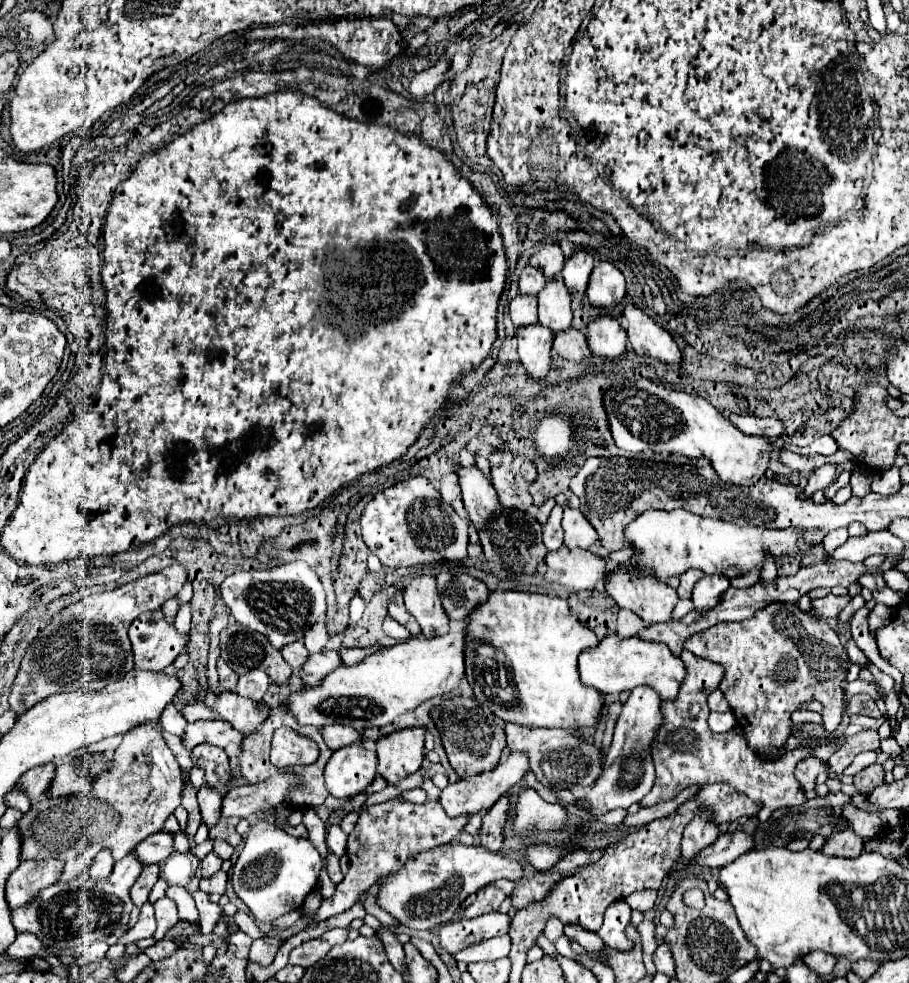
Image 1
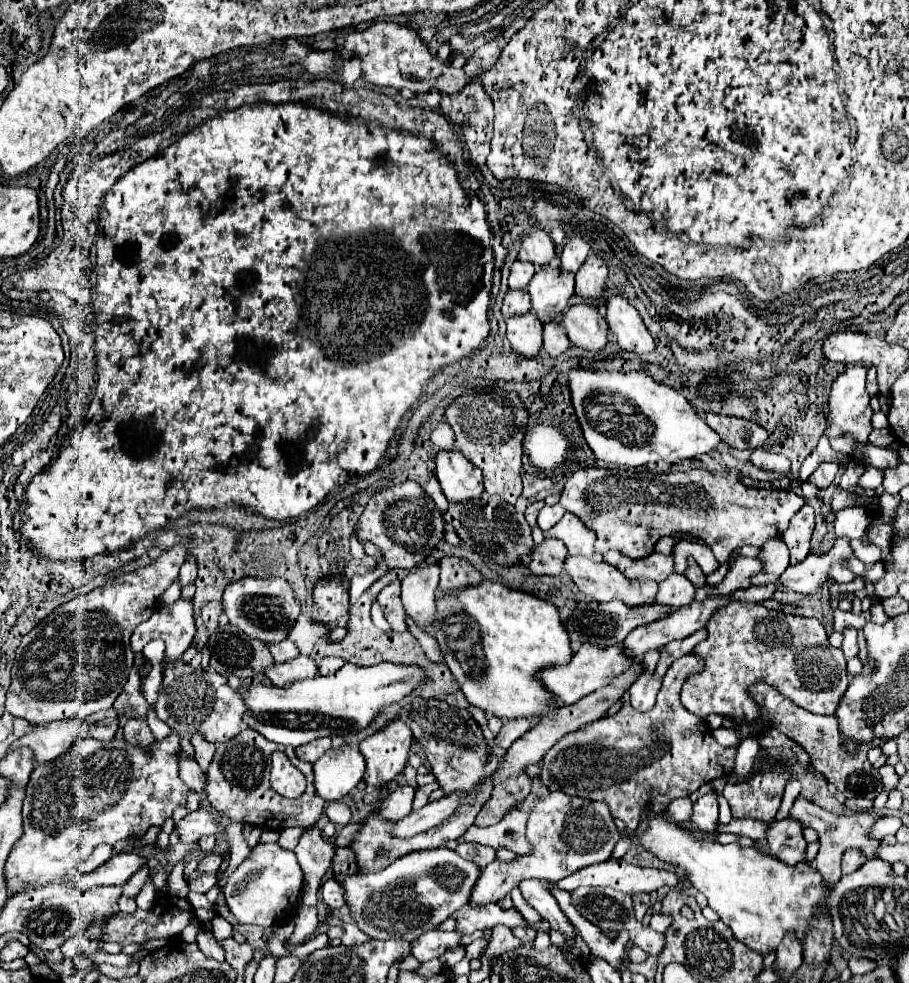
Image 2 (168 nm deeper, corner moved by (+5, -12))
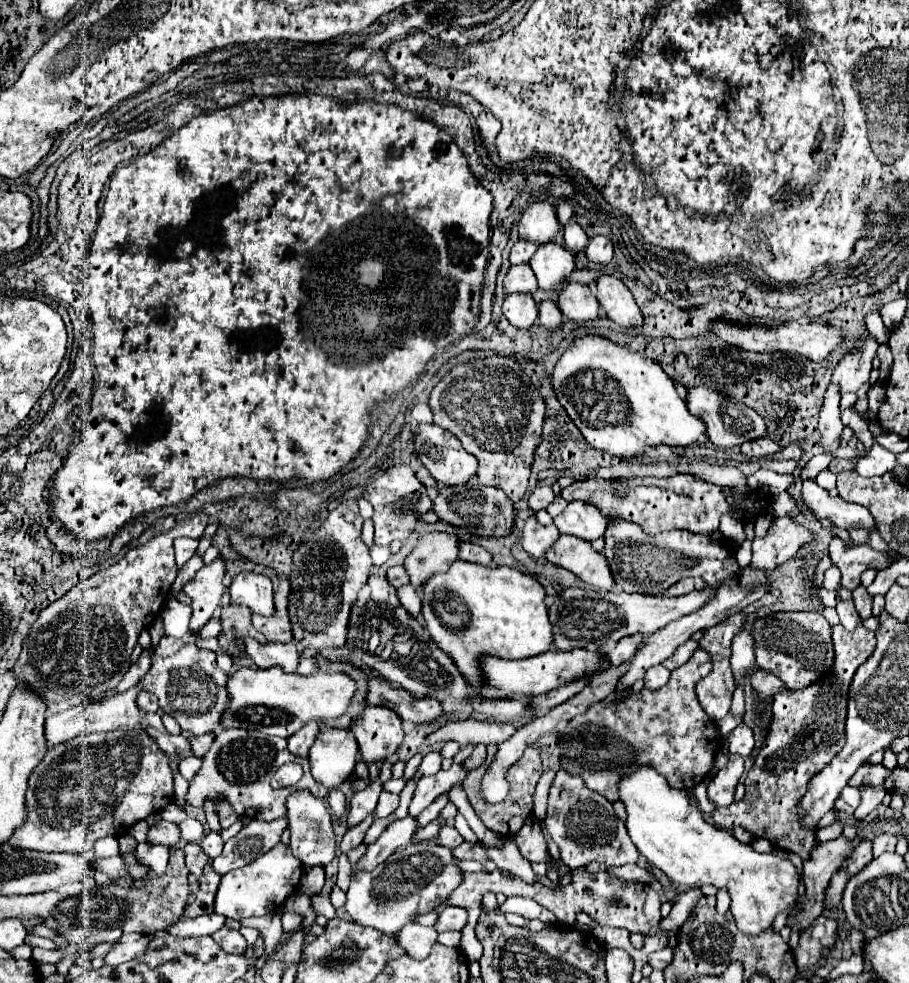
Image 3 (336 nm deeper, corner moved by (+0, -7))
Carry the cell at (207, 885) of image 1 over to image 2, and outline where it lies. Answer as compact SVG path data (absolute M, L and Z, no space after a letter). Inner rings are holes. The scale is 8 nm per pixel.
M193 872L193 874L191 874L191 878L189 878L189 890L199 892L199 894L207 894L215 884L217 884L215 874L213 874L213 876L209 876L209 874Z

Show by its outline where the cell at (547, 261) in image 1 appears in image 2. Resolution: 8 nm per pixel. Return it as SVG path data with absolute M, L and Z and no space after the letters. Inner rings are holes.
M535 230L523 238L517 258L521 262L531 262L537 268L547 266L555 258L555 244L551 242L547 232Z

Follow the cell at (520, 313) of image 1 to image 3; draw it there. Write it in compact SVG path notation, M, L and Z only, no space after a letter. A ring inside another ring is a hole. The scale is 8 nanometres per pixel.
M528 263L512 265L504 277L504 291L514 293L534 293L538 289L536 275Z

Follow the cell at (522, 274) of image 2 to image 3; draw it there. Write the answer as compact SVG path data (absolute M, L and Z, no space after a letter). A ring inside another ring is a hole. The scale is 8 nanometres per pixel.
M518 239L510 251L510 263L528 263L530 255L534 255L536 251L536 243L528 241L528 239Z

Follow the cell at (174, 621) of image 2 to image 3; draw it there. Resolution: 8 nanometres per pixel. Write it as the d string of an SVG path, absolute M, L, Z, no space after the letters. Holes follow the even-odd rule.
M222 557L204 565L186 585L184 593L192 599L192 619L190 631L198 631L214 613L214 609L222 603L222 597L228 593L224 583L226 579L226 563Z

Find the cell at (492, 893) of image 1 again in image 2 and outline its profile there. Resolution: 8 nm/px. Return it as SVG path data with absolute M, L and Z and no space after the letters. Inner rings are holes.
M549 792L531 810L527 822L527 842L531 844L529 854L517 856L511 862L501 862L501 860L491 862L483 870L481 880L477 880L469 902L475 908L481 908L499 902L525 878L557 882L577 872L579 868L585 868L595 862L605 862L611 856L619 838L621 834L613 824L607 804L583 800L563 792Z

